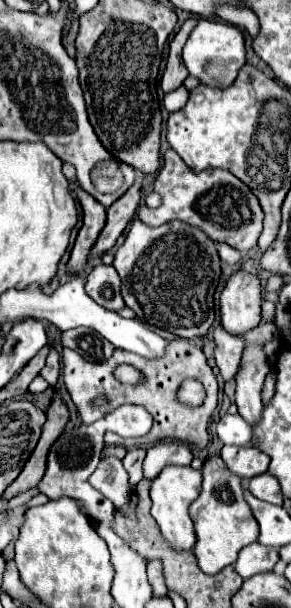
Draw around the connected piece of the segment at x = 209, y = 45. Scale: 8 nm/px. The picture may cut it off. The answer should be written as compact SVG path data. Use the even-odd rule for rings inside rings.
M201 18L197 22L195 30L191 32L185 48L183 48L183 62L185 62L187 70L189 70L189 74L197 76L201 82L205 82L205 84L213 82L213 86L229 86L235 80L239 68L245 64L245 40L243 40L241 30L237 26L233 26L233 24L227 24L227 22ZM211 62L219 62L221 66L225 66L227 76L223 80L215 80L215 78L209 76L207 66Z

